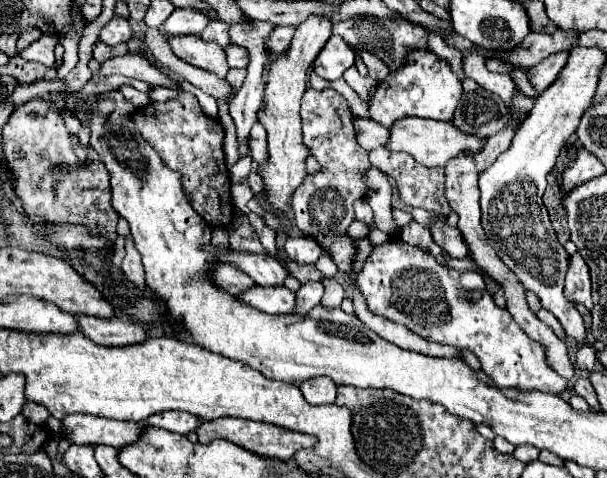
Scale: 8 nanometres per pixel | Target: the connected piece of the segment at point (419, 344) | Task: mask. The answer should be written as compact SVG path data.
M357 290L353 294L353 306L355 306L357 318L367 328L371 328L375 334L385 338L387 342L393 342L405 350L425 352L429 356L457 356L457 350L453 346L443 346L437 342L421 340L419 336L413 336L413 332L409 332L403 324L393 324L391 320L385 320L383 316L373 316L373 312L369 312L369 308L365 308L365 300L361 300L361 292L357 292Z

